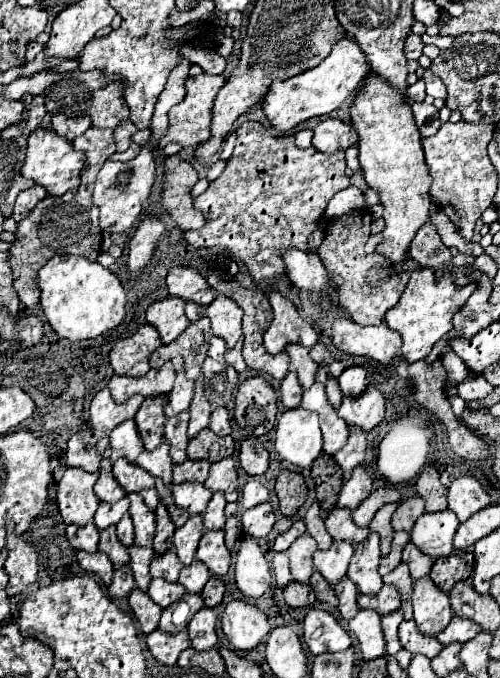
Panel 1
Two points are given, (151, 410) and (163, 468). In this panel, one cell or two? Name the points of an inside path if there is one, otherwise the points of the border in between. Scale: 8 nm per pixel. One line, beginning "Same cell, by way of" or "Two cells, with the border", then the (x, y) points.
Two cells, with the border (145, 450), (153, 451), (156, 447), (158, 447), (163, 438)

